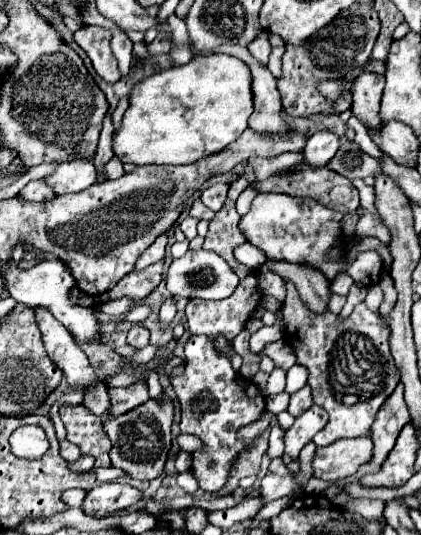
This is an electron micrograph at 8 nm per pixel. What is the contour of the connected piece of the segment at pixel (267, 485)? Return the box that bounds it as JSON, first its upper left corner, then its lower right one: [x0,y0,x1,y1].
[260,459,298,507]

